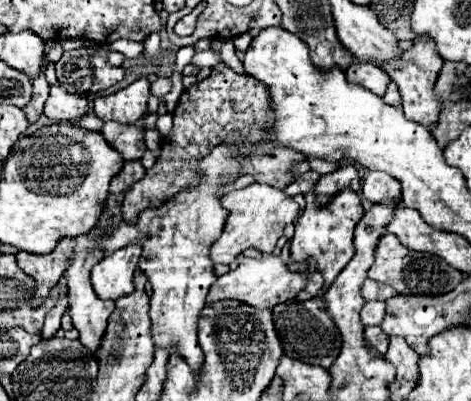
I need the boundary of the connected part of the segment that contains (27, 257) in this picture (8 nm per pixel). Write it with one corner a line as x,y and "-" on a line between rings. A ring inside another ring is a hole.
71,238
59,242
57,250
53,250
47,256
37,256
29,252
17,254
19,268
35,280
33,302
29,304
31,308
39,308
45,302
51,288
59,282
63,272
69,268
69,260
73,258
73,254
75,254
75,242

